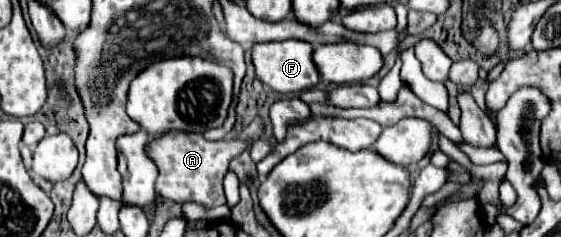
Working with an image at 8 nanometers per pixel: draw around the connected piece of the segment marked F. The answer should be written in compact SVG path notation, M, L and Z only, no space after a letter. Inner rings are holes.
M278 41L278 43L256 43L252 47L252 61L256 67L256 75L262 83L270 85L278 93L294 93L312 89L320 83L320 73L312 61L314 47L306 41Z

